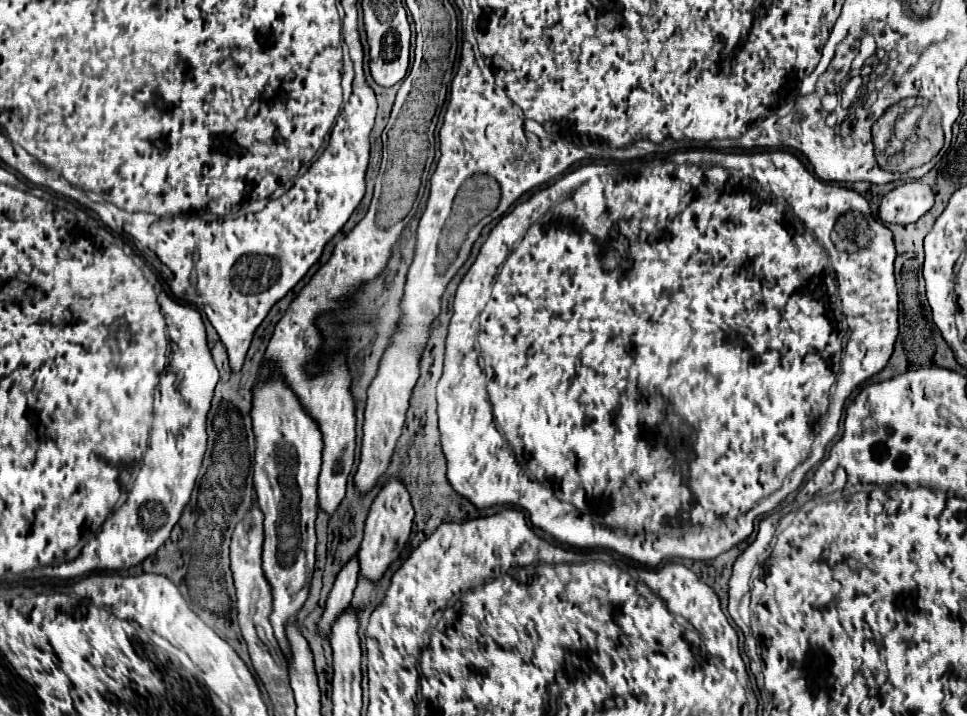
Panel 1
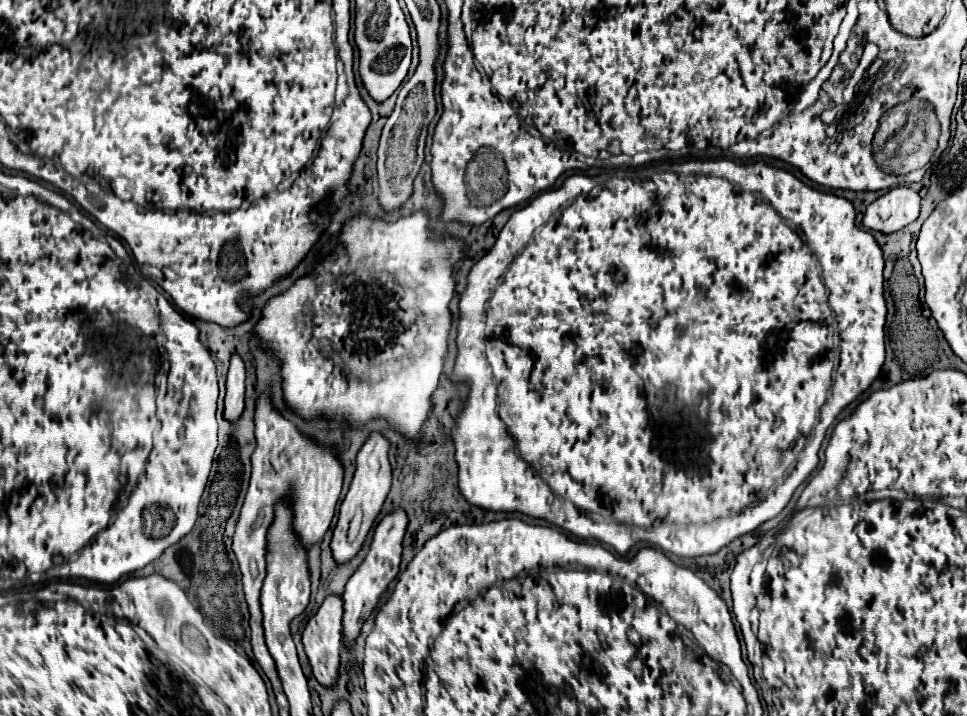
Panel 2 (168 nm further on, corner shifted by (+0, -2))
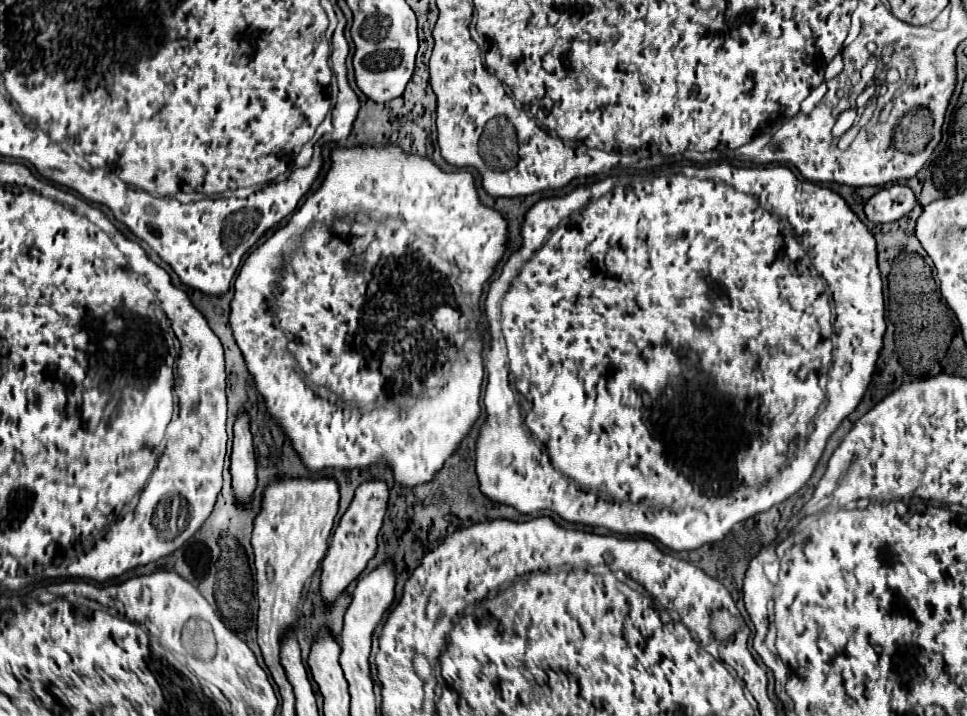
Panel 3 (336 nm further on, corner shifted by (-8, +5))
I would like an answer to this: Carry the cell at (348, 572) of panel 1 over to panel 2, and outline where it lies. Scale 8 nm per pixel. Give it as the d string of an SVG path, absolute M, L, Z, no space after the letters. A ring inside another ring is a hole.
M327 596L315 616L309 618L303 630L303 650L309 658L311 672L315 680L325 686L333 688L339 678L339 650L341 650L341 616L343 616L343 600L339 596Z

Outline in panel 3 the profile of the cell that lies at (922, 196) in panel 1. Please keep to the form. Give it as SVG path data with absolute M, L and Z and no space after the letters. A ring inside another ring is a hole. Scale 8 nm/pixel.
M895 183L881 189L865 203L865 215L873 223L893 223L905 217L917 205L917 197L911 187Z

